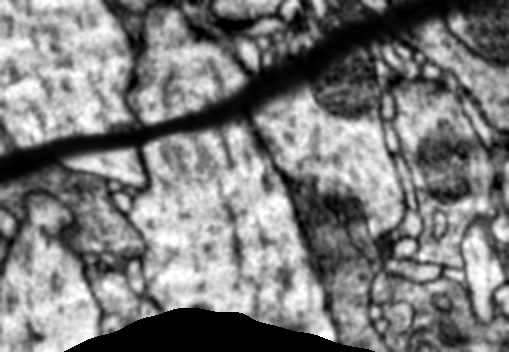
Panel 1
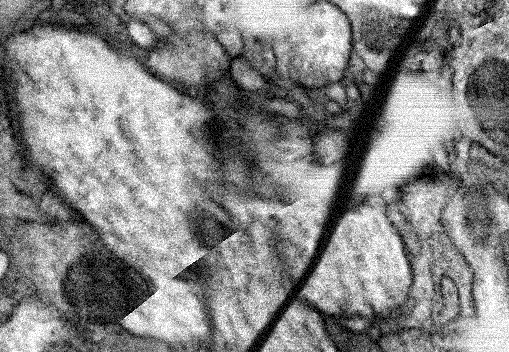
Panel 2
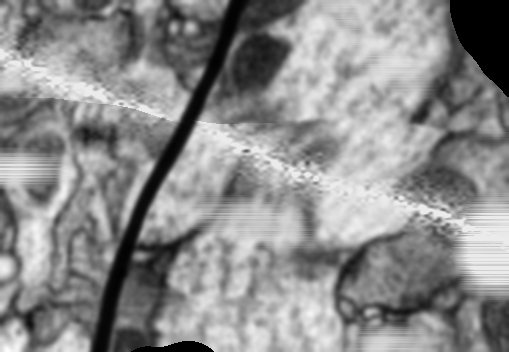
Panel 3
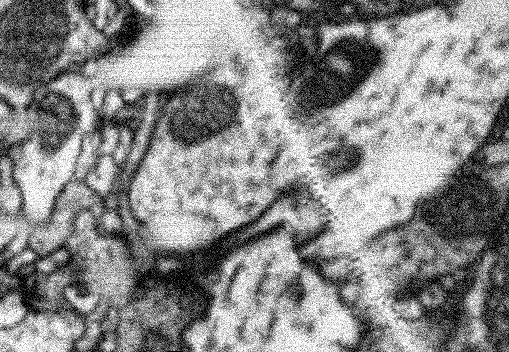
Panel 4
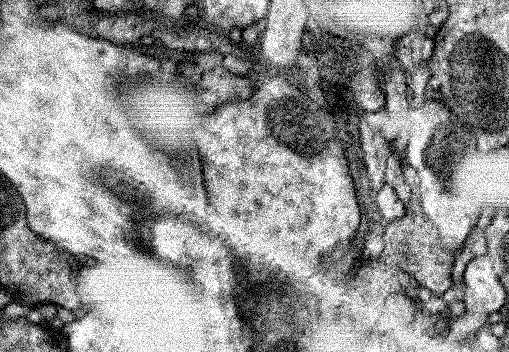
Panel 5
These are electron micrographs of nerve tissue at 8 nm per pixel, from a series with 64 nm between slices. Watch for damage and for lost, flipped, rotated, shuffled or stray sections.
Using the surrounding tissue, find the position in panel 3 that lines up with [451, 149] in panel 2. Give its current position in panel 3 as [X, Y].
[69, 106]

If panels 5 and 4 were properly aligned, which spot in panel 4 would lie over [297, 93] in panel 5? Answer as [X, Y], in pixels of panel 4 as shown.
[212, 79]

